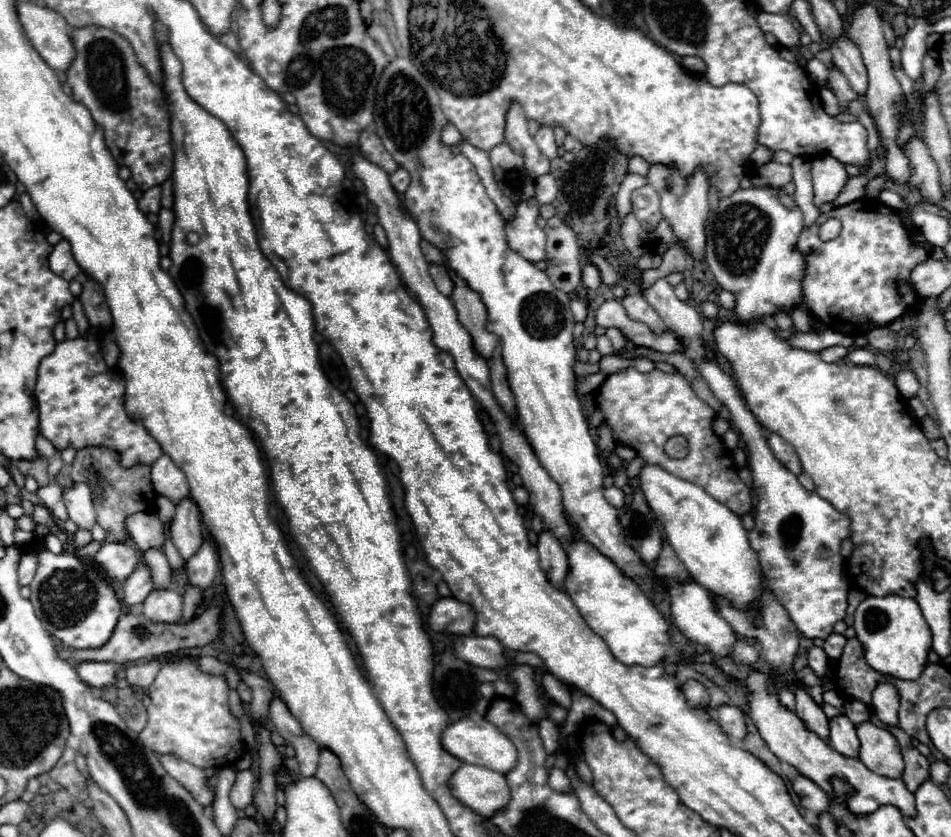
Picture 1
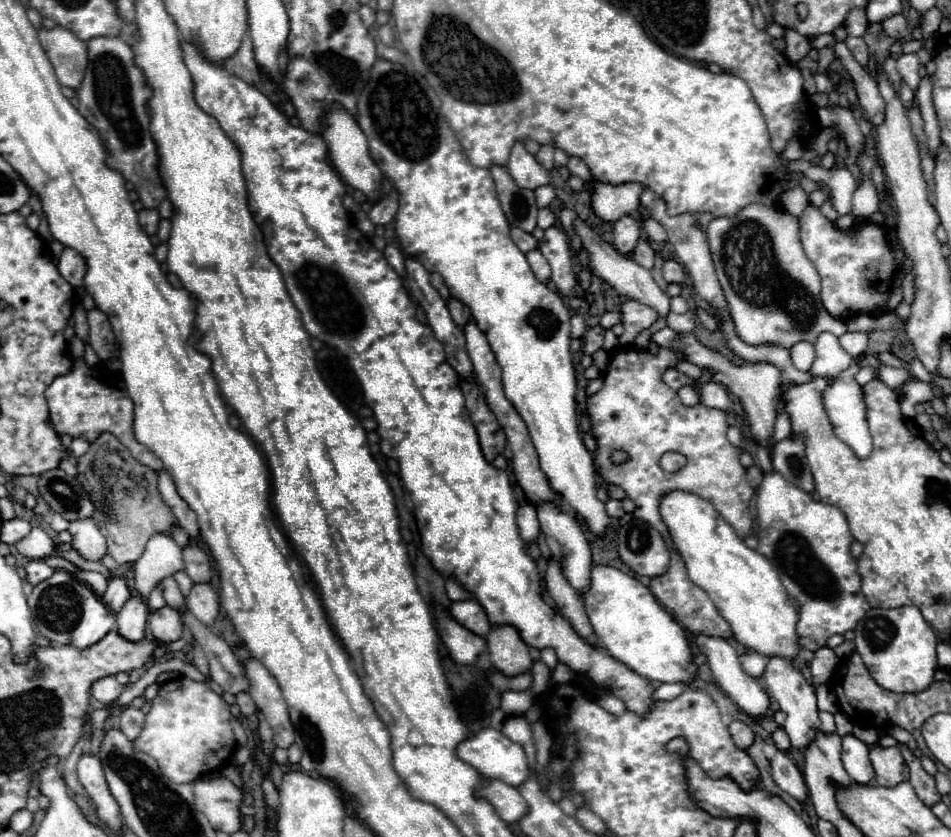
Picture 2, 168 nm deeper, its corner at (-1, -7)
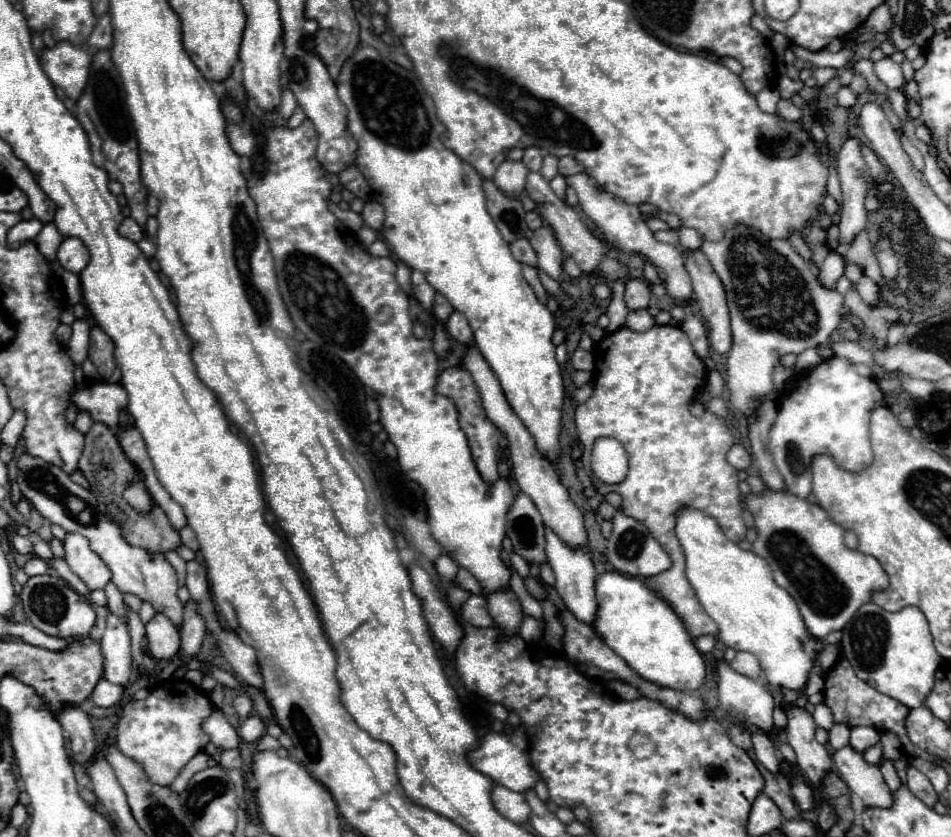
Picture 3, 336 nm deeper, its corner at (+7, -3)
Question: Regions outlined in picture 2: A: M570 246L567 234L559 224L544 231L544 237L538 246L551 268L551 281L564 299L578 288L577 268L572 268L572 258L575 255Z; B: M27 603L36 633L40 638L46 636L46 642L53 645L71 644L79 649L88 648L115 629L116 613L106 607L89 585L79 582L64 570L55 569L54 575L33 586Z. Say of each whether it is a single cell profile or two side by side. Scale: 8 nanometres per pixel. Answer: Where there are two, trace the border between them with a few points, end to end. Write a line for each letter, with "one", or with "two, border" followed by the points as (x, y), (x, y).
A: one
B: one

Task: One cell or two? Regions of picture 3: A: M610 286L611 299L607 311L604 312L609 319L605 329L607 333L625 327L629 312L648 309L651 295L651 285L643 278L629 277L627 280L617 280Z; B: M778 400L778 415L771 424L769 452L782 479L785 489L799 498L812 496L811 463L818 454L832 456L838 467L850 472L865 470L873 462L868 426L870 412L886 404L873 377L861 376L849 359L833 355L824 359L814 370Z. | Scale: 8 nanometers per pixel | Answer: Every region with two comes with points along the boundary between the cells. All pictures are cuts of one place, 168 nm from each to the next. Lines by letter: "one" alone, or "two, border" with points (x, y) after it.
A: two, border (626, 280), (622, 296), (623, 302), (629, 311)
B: one

